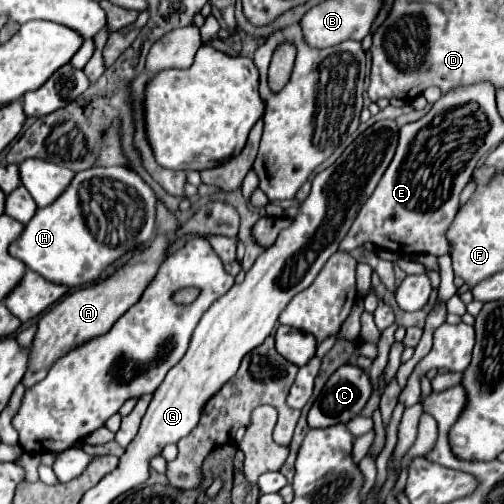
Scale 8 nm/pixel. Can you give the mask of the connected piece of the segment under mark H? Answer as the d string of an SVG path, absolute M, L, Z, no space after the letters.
M96 166L78 172L50 206L38 208L8 252L46 280L78 288L96 282L120 256L150 242L154 220L156 194L134 170Z

